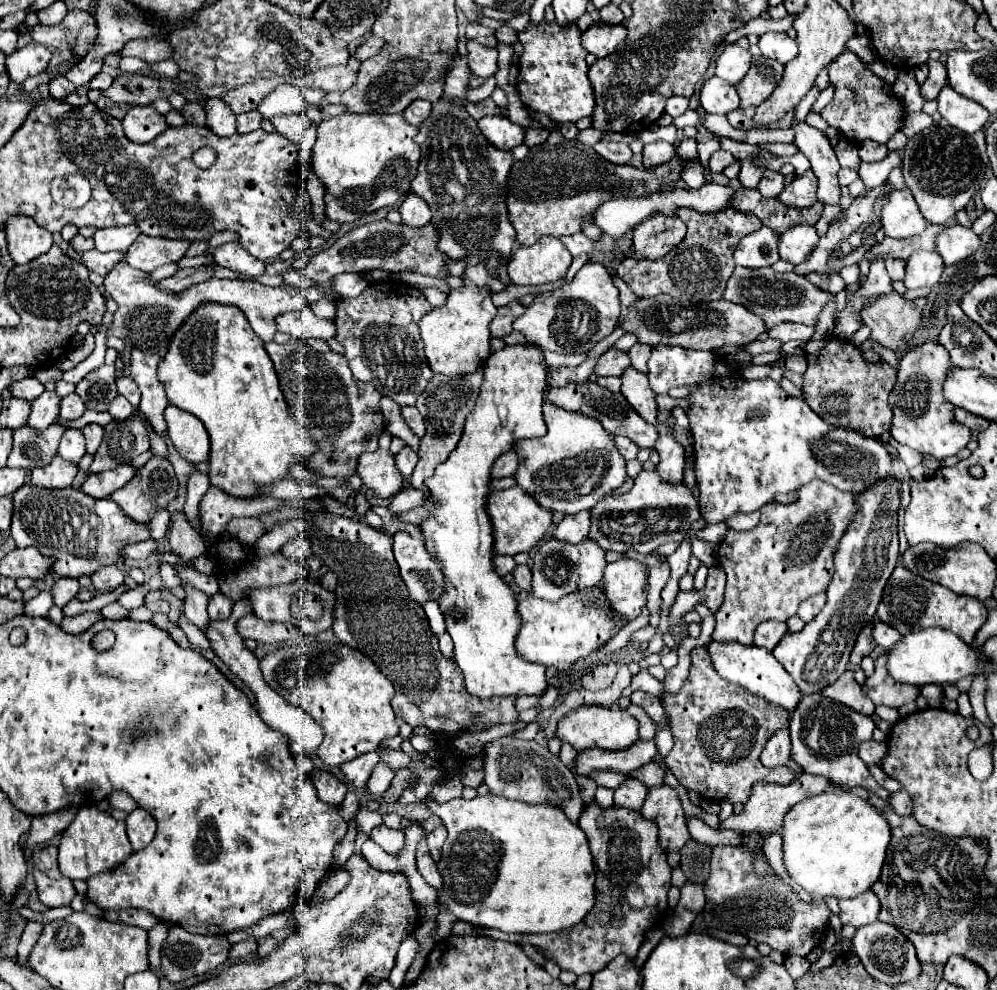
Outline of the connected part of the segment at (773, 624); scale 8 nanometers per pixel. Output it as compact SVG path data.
M763 621L761 625L757 625L753 641L759 647L765 647L767 651L773 651L775 645L783 639L783 635L787 633L787 625L785 623L777 623L777 621Z

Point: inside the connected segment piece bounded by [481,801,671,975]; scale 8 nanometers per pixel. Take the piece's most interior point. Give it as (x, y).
(631, 887)

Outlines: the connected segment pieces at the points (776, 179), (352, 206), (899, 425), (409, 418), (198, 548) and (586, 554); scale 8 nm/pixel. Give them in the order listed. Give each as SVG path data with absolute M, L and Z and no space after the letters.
M765 171L763 179L757 185L757 191L763 197L777 197L783 187L785 187L785 177L781 173L777 173L777 171Z
M343 113L321 121L317 127L317 143L313 147L313 171L317 179L325 185L325 213L331 221L337 223L353 223L361 219L361 215L369 215L381 207L397 205L401 193L393 187L391 179L415 179L419 167L419 145L415 143L417 127L405 121L403 115L353 115Z
M925 341L917 349L903 355L899 361L897 383L889 395L889 407L893 409L891 435L897 443L907 445L919 453L933 455L935 459L947 459L957 455L971 441L971 431L959 425L953 417L953 405L943 397L943 383L951 369L949 353L937 341Z
M401 407L401 413L417 437L425 435L425 421L423 421L421 413L417 413L417 407Z
M183 511L171 513L171 529L169 529L171 551L179 553L185 561L191 561L197 555L205 555L205 541L191 527Z
M549 539L535 553L531 595L545 601L559 601L563 595L599 585L605 565L607 565L605 551L595 541L581 541L577 545L569 545L565 541Z

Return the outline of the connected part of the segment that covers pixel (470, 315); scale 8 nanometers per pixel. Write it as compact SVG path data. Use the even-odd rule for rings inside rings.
M465 275L461 279L463 279L463 287L449 289L445 305L433 307L419 321L419 333L425 343L427 361L435 373L443 373L443 375L473 373L491 353L489 323L497 313L497 307L491 303L491 289L487 285L477 287Z

